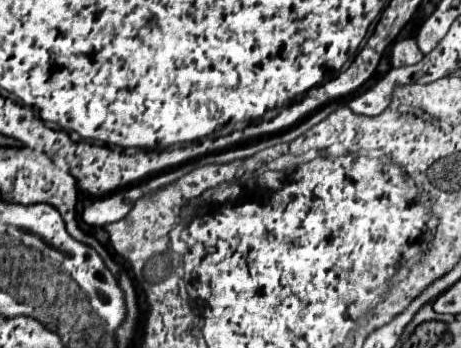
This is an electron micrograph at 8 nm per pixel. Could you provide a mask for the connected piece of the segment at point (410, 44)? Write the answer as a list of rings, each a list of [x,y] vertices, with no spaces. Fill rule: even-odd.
[[[403,39],[403,41],[397,41],[393,45],[393,53],[391,53],[391,65],[393,67],[403,67],[407,63],[417,63],[421,61],[423,53],[417,45],[415,39]]]

